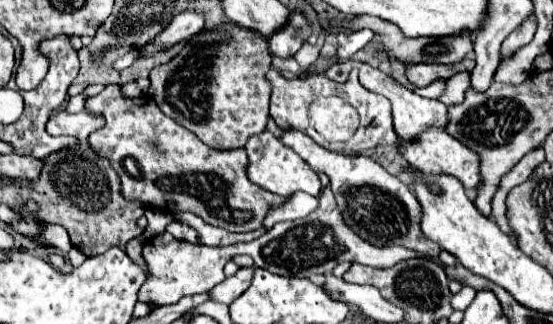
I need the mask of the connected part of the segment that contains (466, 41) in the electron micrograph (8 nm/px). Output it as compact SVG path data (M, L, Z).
M357 16L355 20L351 20L349 24L345 24L347 28L353 30L361 30L361 28L371 28L375 34L379 34L379 42L381 46L387 50L387 54L403 64L417 64L417 62L437 62L437 64L455 64L461 62L469 52L473 52L473 38L469 36L469 32L461 32L461 34L453 34L453 36L441 36L441 38L407 38L403 36L403 32L387 22L381 20L377 16Z

